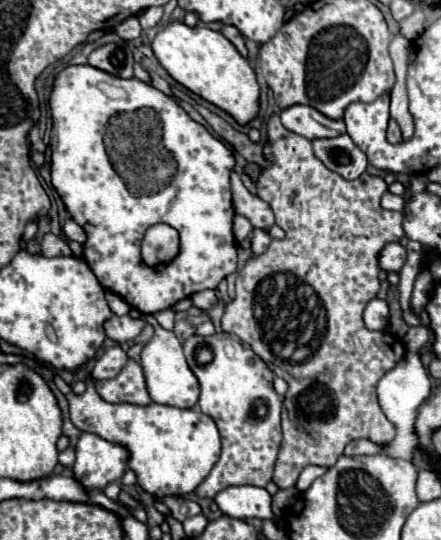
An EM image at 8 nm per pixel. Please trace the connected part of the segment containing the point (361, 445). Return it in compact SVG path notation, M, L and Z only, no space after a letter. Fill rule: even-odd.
M356 439L356 441L350 441L346 447L344 447L344 455L376 455L380 453L382 447L368 441L368 439Z

